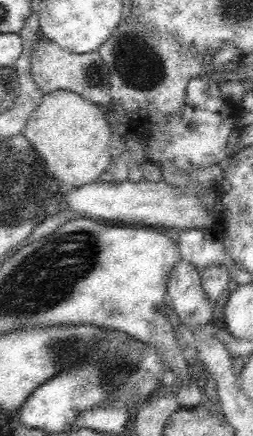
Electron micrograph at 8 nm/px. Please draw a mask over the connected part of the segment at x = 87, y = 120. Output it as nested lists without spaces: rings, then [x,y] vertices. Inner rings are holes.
[[[55,91],[44,94],[39,104],[33,109],[25,125],[23,134],[31,142],[31,146],[41,154],[47,162],[47,170],[61,182],[69,186],[83,186],[101,180],[99,176],[108,170],[112,162],[111,138],[113,130],[107,120],[107,109],[85,100],[79,93],[73,91]]]

